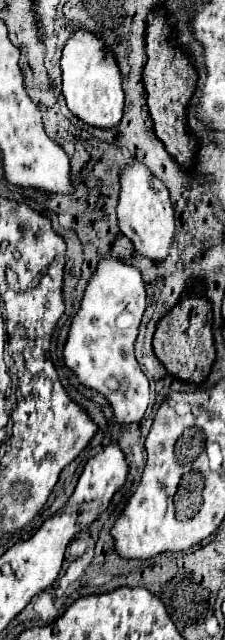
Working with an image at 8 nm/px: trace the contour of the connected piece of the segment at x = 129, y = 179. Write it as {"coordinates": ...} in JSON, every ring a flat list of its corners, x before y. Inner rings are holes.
{"coordinates":[[134,161,120,171,120,195,118,195,118,225,120,231,134,243,136,251,144,257,160,261,168,255,174,235,174,209,168,189,150,175,150,169,142,161]]}

